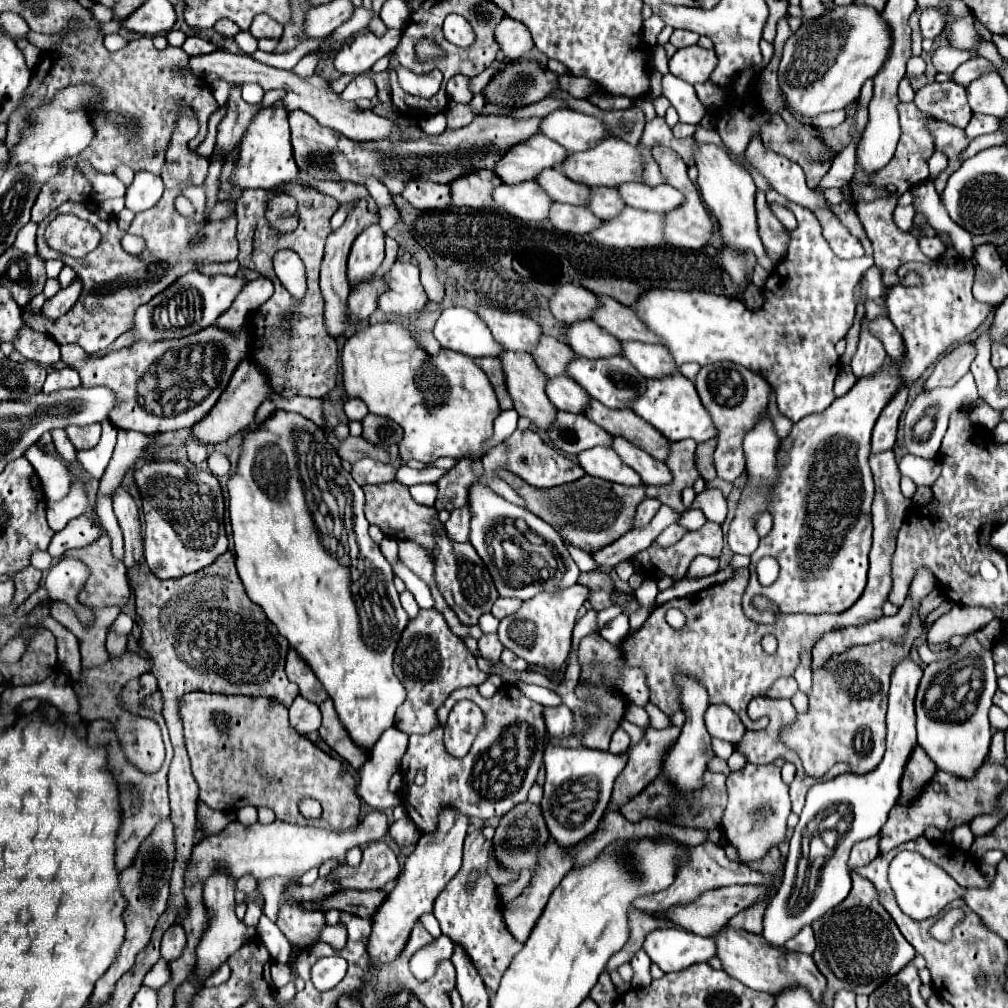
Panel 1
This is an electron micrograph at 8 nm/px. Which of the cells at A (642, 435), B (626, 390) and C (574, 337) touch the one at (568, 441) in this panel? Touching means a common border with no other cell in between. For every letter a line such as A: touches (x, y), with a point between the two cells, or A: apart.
A: touches (597, 425)
B: apart
C: apart

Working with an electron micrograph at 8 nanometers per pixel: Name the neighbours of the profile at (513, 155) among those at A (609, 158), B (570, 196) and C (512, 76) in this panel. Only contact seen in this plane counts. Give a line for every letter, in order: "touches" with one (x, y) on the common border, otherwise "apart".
A: touches (562, 161)
B: touches (541, 171)
C: apart

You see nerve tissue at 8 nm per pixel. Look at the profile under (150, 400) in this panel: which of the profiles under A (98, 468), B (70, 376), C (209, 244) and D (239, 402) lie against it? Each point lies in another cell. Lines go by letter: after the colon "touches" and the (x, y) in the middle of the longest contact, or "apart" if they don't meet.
A: touches (112, 423)
B: touches (78, 374)
C: touches (78, 345)
D: touches (221, 392)

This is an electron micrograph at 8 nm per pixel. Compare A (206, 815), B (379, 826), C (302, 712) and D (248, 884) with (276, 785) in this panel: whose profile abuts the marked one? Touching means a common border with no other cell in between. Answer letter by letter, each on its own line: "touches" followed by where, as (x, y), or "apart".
A: touches (214, 809)
B: touches (315, 826)
C: touches (292, 725)
D: apart

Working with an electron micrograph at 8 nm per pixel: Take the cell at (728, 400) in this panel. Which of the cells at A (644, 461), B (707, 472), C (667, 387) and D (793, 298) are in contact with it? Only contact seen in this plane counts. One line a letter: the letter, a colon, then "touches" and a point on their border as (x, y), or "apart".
A: apart
B: touches (712, 458)
C: touches (705, 409)
D: touches (745, 367)

